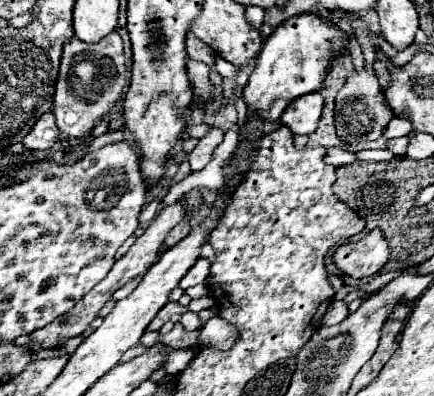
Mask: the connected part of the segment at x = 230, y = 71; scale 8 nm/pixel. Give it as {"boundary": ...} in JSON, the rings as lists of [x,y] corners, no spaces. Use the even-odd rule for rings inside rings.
{"boundary":[[[216,58],[216,70],[218,70],[218,74],[222,78],[232,78],[236,74],[236,66],[230,64],[230,62],[226,62],[224,58]]]}

